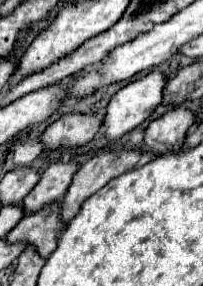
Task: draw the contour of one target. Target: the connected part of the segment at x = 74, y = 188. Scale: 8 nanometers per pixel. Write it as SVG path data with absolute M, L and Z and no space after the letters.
M122 150L122 152L100 152L78 168L68 186L66 194L60 200L60 220L68 224L78 212L86 198L106 186L112 178L132 170L140 160L140 152Z

